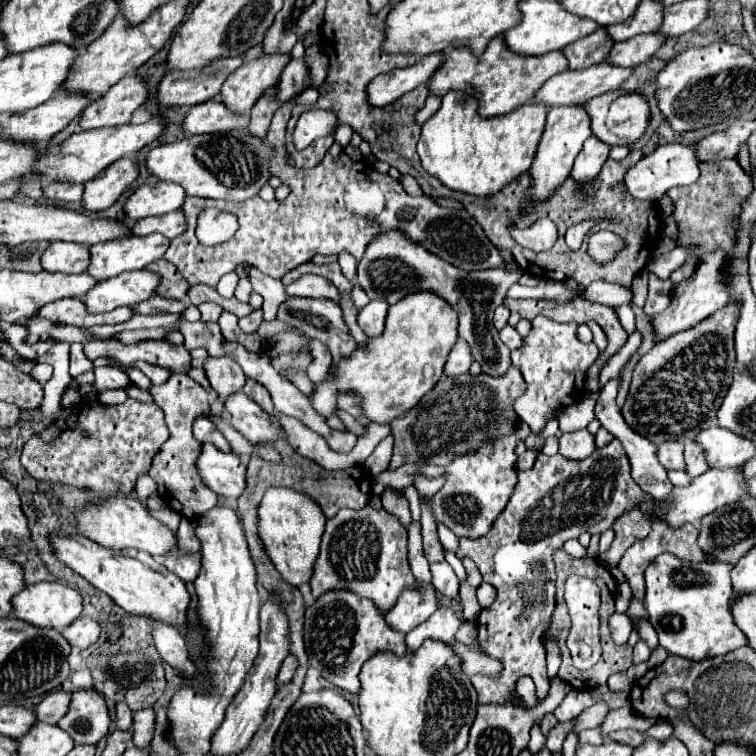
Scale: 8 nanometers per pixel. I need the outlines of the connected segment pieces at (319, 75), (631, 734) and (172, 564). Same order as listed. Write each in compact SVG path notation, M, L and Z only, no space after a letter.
M312 46L306 50L306 62L306 68L312 76L312 88L318 88L328 74L328 56L322 54L318 46Z
M620 730L620 732L612 732L608 736L614 742L624 742L624 744L628 744L632 748L636 748L638 744L642 744L642 738L644 738L644 734L640 734L638 730Z
M178 544L166 554L164 566L174 572L178 578L182 578L184 582L194 582L198 572L200 572L200 560L202 554L200 552L180 552Z

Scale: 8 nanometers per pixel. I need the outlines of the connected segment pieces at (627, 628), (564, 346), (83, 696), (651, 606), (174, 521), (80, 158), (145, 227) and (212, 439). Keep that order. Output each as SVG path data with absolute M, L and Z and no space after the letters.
M614 614L610 616L610 632L612 632L612 640L616 644L624 644L632 632L632 622L626 614Z
M538 316L532 320L532 330L522 346L512 350L512 362L526 382L526 392L514 402L514 412L530 428L544 428L550 418L556 418L558 410L574 404L584 394L586 368L590 368L600 352L594 342L580 342L576 328L576 322L560 324L546 316Z
M78 690L72 694L70 712L58 722L76 744L98 744L110 728L106 700L96 690Z
M670 554L658 556L646 568L644 606L662 648L674 656L698 662L746 644L746 636L738 632L730 612L730 570L730 564L686 562Z
M162 508L162 510L148 510L156 520L160 520L164 526L168 526L174 534L178 532L178 524L180 524L180 514L170 510L170 508Z
M154 116L144 124L124 124L122 128L98 128L98 130L86 130L86 132L76 132L68 140L60 144L60 152L56 154L46 154L40 158L40 174L46 176L52 182L70 182L70 184L84 184L98 176L98 172L106 170L114 160L118 158L130 158L144 146L148 146L152 140L160 136L164 130L164 122Z
M174 210L166 216L152 216L146 220L138 220L130 230L134 236L148 236L148 234L160 232L162 236L172 240L186 230L186 218L182 216L182 210Z
M198 416L196 420L194 420L194 436L196 436L196 440L200 440L200 442L210 442L210 444L214 444L218 450L222 450L222 452L230 452L232 448L230 448L230 444L228 444L228 440L222 436L222 432L206 418L206 416Z

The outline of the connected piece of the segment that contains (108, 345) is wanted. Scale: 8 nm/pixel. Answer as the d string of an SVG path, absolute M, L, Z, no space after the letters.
M94 340L84 344L84 352L90 360L100 356L112 356L118 362L138 362L144 360L148 364L166 368L176 374L186 374L192 368L192 356L184 346L172 346L164 340L146 340L132 346L120 344L118 340Z

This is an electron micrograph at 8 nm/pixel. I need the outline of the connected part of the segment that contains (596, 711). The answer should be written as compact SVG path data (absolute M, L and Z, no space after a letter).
M599 702L587 708L577 716L576 724L572 732L579 733L582 730L598 727L608 714L608 706Z

